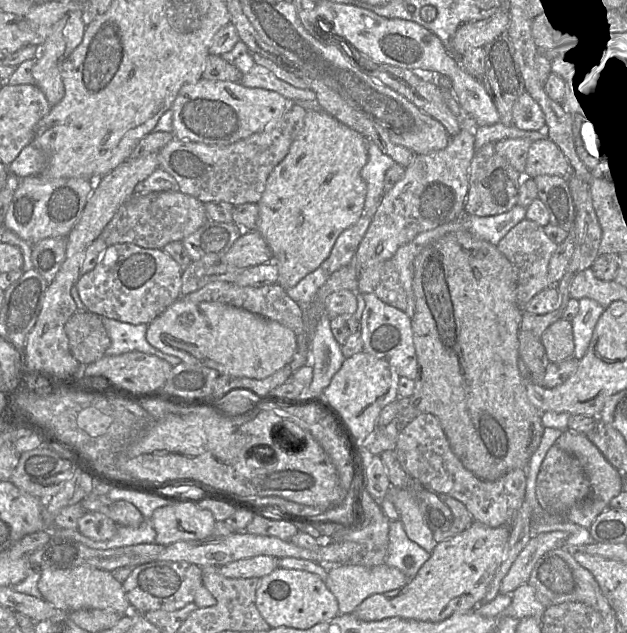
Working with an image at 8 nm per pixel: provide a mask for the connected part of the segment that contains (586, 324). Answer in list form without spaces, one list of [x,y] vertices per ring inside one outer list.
[[[582,298],[579,300],[579,311],[571,321],[574,339],[574,357],[580,360],[586,353],[595,326],[605,308],[595,300]]]

